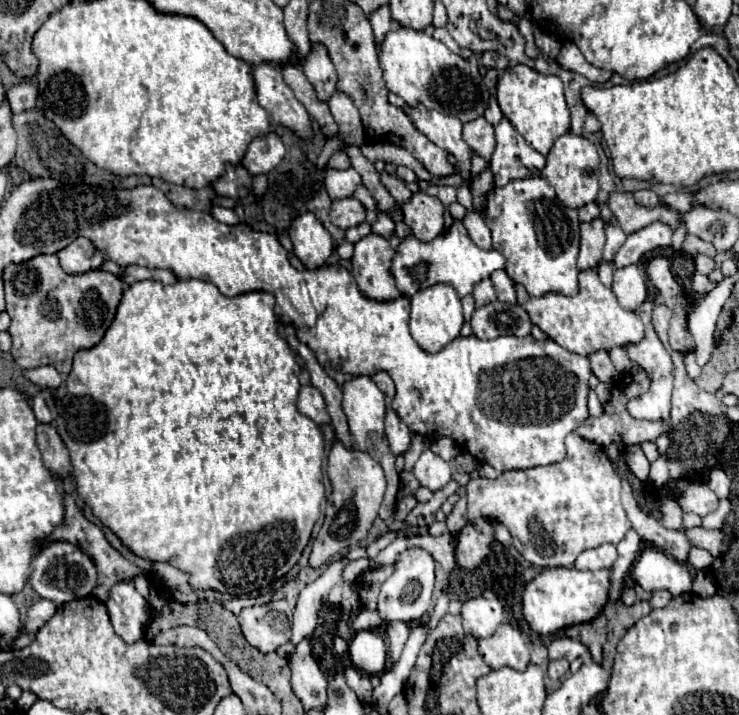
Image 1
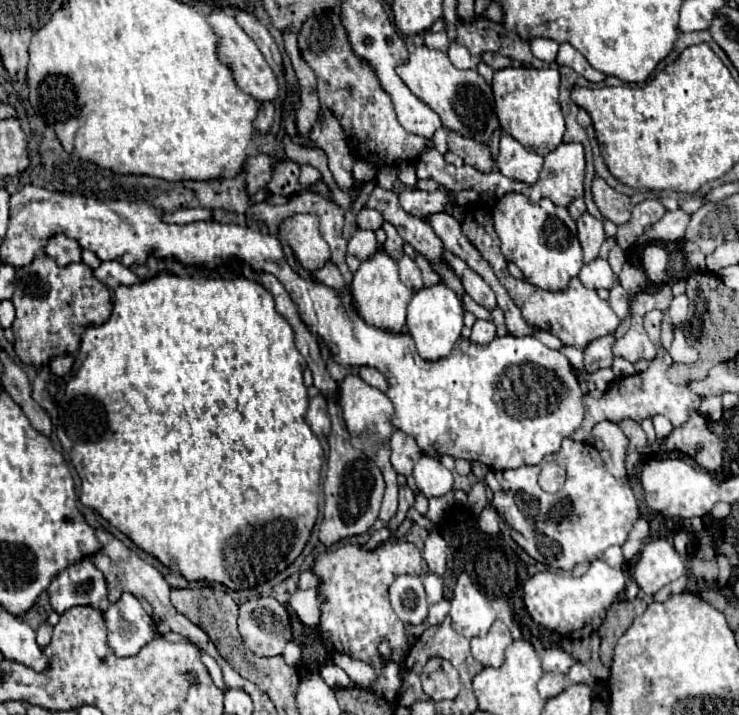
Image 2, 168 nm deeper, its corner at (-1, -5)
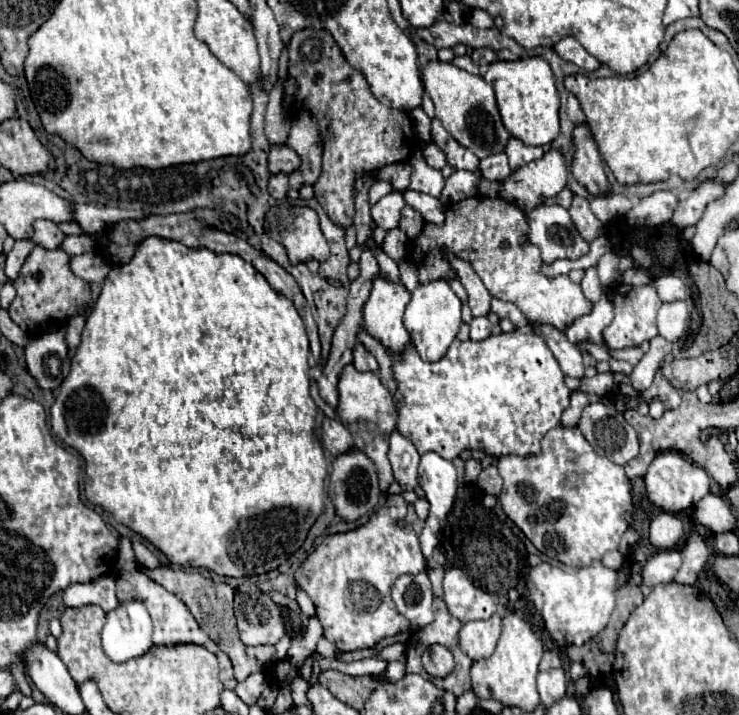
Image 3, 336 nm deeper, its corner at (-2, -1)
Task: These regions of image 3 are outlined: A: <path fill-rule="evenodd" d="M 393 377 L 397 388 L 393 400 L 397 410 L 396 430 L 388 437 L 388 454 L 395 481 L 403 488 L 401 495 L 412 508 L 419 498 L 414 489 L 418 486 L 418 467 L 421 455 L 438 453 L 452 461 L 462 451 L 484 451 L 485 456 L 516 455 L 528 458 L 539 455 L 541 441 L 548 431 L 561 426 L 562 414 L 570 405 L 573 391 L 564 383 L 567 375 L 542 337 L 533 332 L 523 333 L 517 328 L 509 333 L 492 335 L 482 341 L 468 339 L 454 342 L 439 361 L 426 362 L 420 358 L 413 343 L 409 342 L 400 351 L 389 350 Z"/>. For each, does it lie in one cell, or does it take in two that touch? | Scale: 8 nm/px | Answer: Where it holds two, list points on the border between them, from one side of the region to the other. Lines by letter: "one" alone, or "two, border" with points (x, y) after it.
A: two, border (396, 430), (399, 430), (413, 444), (420, 456)

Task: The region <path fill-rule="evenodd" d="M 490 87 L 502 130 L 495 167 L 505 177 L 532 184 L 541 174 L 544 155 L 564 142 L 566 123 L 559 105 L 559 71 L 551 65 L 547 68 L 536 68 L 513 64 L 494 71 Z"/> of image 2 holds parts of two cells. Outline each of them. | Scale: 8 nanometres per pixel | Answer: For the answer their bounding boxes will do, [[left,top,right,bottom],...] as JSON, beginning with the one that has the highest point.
[[492,64,565,155],[495,133,544,184]]

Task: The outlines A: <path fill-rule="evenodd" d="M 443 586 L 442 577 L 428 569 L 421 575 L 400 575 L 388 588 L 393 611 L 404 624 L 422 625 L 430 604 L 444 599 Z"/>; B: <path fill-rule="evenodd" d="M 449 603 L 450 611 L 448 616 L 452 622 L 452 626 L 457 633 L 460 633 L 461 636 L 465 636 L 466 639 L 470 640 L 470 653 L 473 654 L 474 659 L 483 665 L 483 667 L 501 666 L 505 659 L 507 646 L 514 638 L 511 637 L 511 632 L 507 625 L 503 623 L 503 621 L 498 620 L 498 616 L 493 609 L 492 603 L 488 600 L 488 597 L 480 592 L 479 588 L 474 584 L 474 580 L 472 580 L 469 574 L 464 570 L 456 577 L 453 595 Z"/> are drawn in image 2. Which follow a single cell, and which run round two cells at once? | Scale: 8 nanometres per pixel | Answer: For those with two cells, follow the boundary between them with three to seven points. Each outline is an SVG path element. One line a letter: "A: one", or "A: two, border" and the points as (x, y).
A: two, border (420, 575), (426, 599), (430, 603)
B: two, border (497, 620), (490, 625), (486, 633), (474, 636), (470, 640)

